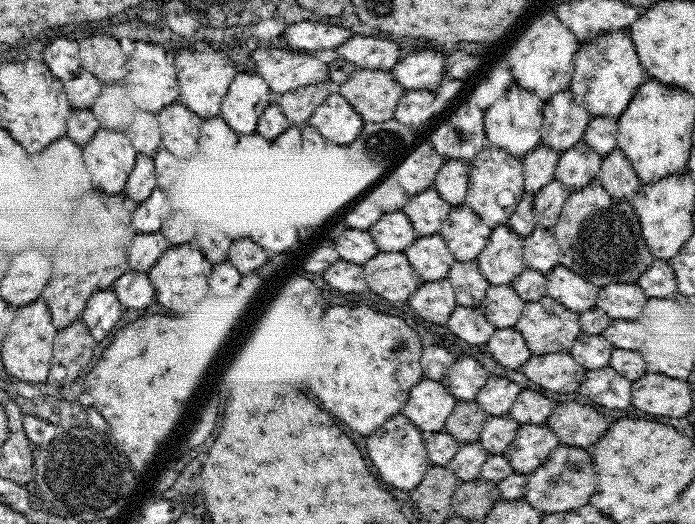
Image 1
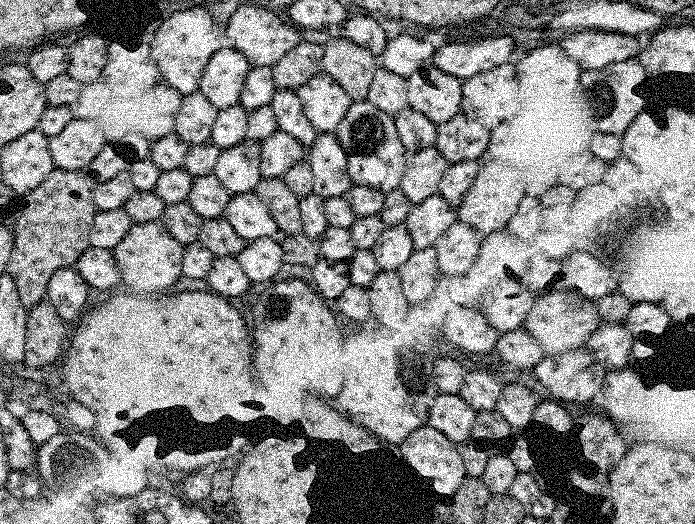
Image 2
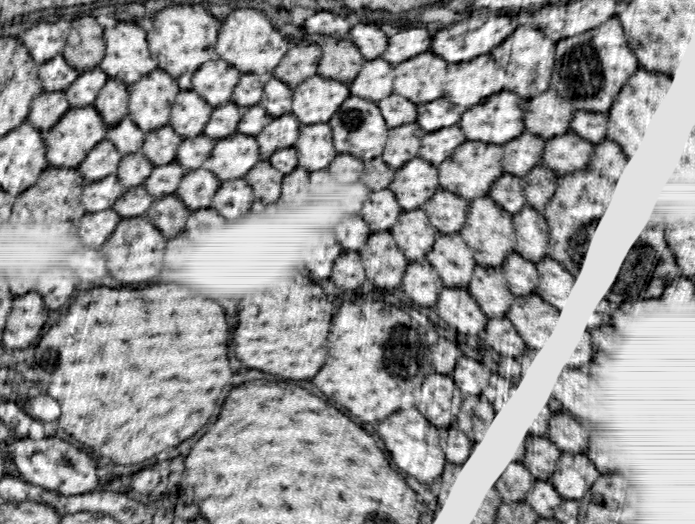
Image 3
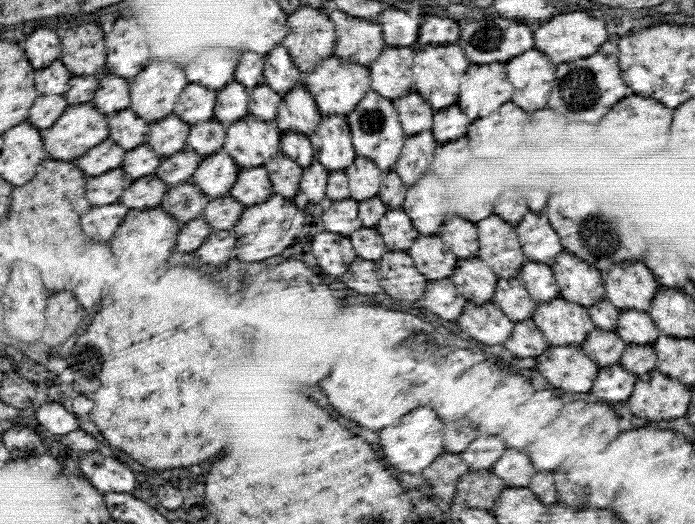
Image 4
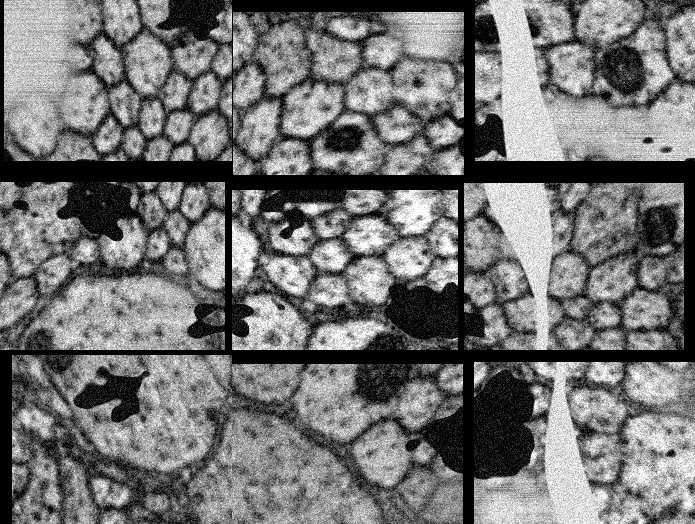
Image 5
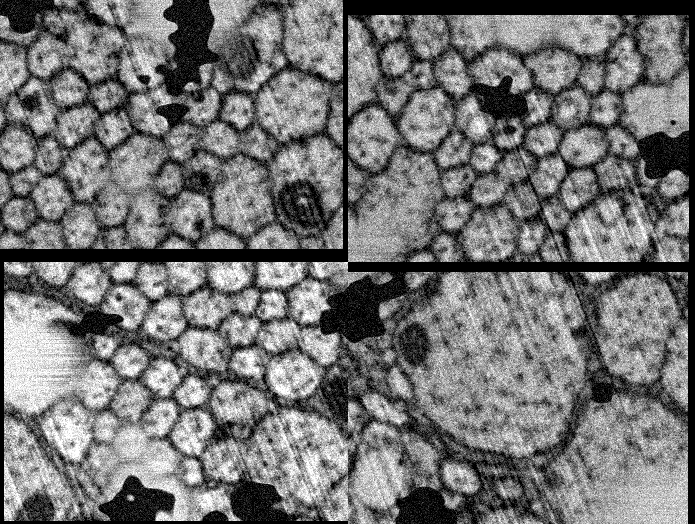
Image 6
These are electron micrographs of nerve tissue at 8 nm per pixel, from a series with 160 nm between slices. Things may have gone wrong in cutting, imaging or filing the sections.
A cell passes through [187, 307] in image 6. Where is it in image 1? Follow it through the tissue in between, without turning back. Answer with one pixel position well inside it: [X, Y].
[546, 333]

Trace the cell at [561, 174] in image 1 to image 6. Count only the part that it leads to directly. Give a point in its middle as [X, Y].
[220, 138]

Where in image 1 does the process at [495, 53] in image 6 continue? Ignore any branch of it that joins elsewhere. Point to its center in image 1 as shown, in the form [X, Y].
[180, 127]

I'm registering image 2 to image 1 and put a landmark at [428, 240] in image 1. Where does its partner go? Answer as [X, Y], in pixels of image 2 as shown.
[421, 260]

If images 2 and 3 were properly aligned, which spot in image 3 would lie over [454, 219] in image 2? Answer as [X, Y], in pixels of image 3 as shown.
[437, 188]

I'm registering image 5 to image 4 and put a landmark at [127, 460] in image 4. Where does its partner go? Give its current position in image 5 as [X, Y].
[119, 475]

